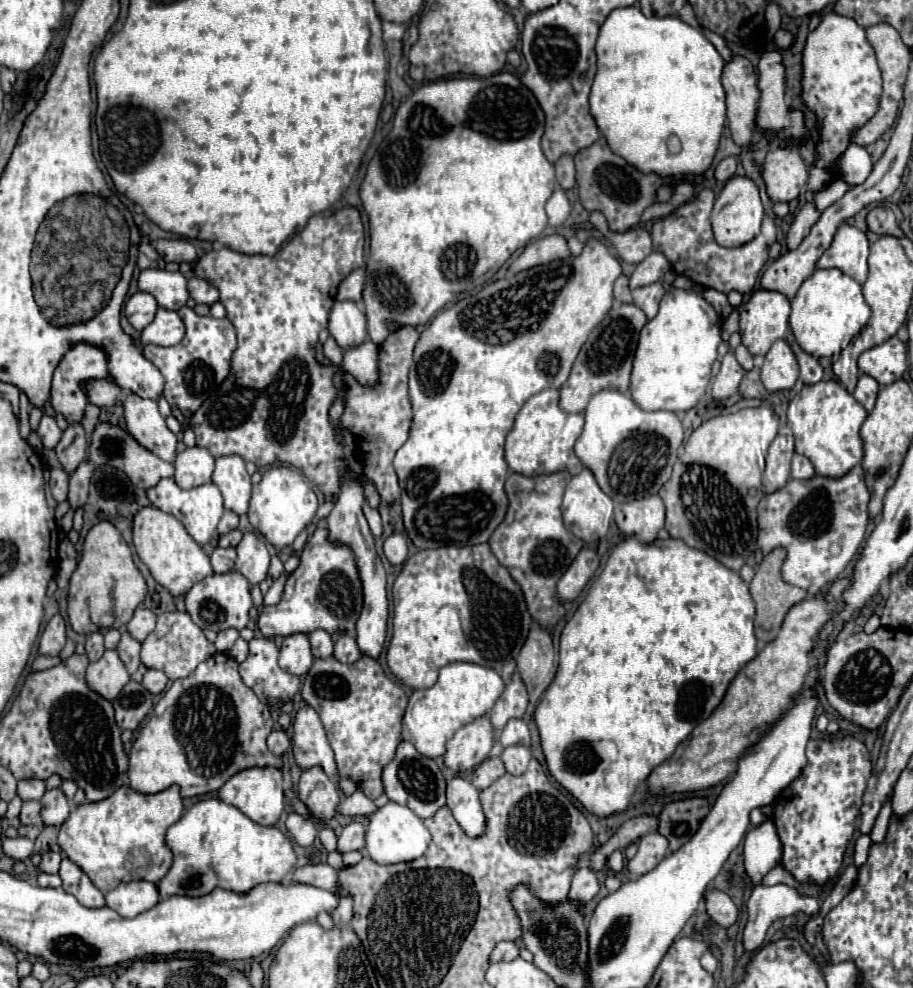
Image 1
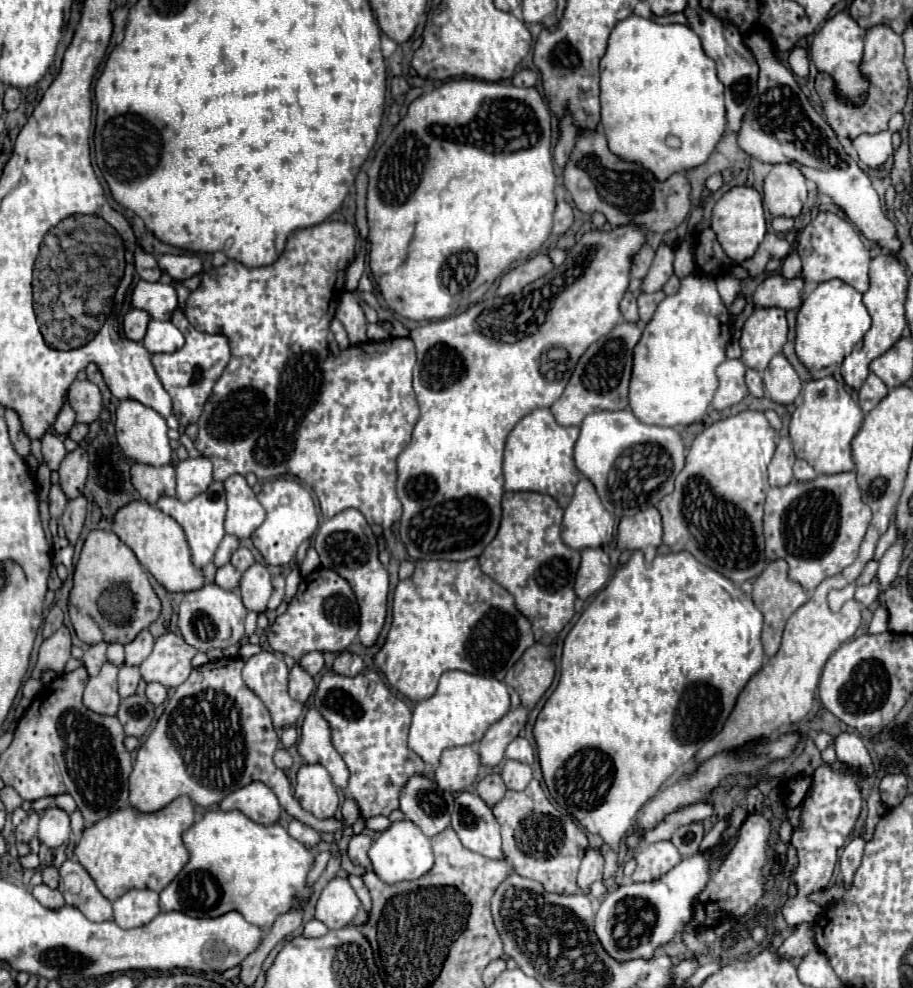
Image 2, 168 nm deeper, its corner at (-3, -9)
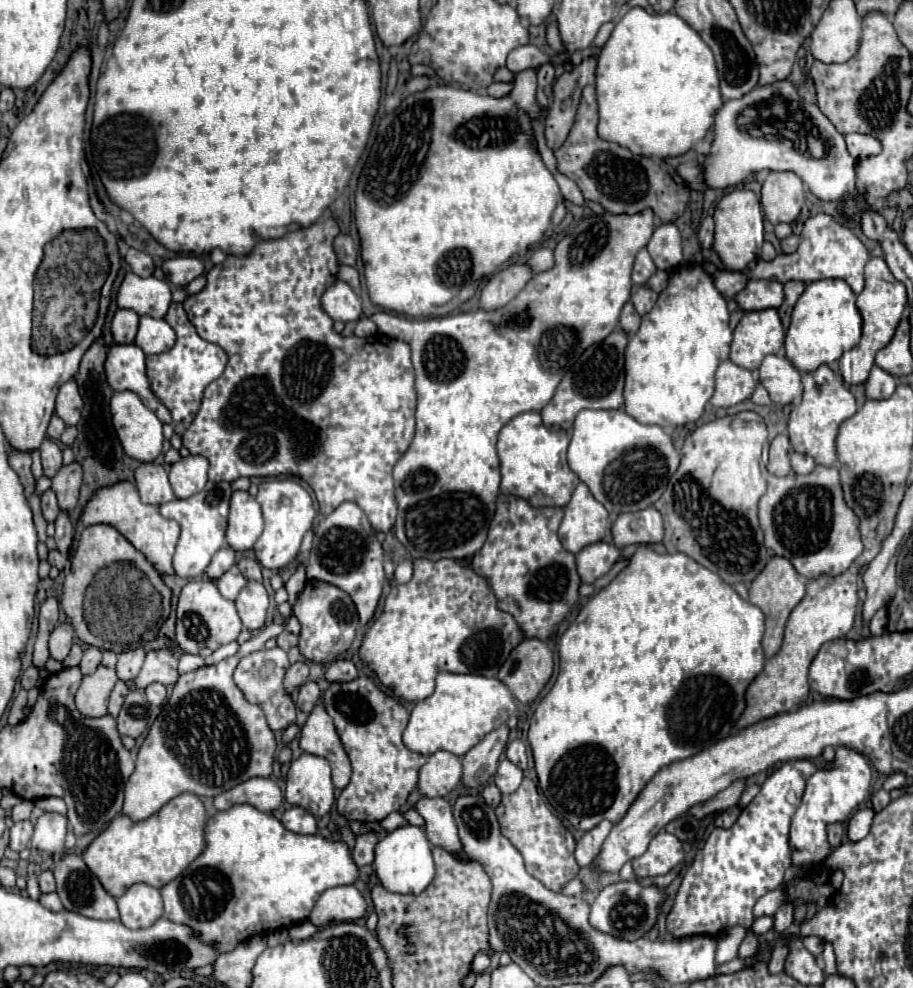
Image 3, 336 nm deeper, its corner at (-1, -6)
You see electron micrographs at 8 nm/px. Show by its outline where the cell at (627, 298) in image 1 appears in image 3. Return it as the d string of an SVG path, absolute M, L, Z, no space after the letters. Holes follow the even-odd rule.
M631 301L625 303L625 307L621 311L621 317L619 317L619 325L621 325L621 329L627 335L633 335L637 331L637 327L641 325L641 317L637 315L637 311L635 311L635 307L633 307Z

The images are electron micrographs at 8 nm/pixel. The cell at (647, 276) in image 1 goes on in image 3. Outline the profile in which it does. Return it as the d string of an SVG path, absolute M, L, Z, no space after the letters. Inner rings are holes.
M663 223L655 229L647 251L653 259L653 263L657 265L657 269L669 269L669 267L677 267L683 259L681 253L681 233L675 225L671 223Z

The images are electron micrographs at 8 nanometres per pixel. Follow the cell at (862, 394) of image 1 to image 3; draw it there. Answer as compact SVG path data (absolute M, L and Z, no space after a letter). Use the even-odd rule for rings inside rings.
M877 365L871 369L871 375L865 383L869 399L887 399L893 395L895 387L897 387L897 377L893 377L891 373L883 371Z

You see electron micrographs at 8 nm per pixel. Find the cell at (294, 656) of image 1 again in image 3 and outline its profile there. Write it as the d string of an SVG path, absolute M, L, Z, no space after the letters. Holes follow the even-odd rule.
M305 683L299 687L299 693L297 693L297 707L305 713L311 713L311 709L317 705L321 697L321 691L317 687L317 683Z

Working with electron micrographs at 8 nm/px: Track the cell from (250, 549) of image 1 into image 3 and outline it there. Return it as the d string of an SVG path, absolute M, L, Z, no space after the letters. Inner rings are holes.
M249 581L245 585L245 589L239 593L239 597L235 599L235 605L237 605L237 611L239 611L243 625L249 631L259 631L265 627L269 595L267 595L263 583Z

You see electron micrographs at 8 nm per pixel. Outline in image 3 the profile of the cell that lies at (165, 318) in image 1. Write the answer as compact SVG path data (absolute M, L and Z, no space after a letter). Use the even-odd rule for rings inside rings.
M143 315L139 319L139 331L135 337L135 345L143 349L143 353L163 353L175 345L175 331L165 319L155 319Z

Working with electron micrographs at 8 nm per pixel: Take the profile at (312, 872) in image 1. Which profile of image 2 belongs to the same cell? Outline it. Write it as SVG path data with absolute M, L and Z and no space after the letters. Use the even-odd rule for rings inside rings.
M333 878L321 892L315 908L315 918L327 928L349 926L361 908L361 900L345 878Z

